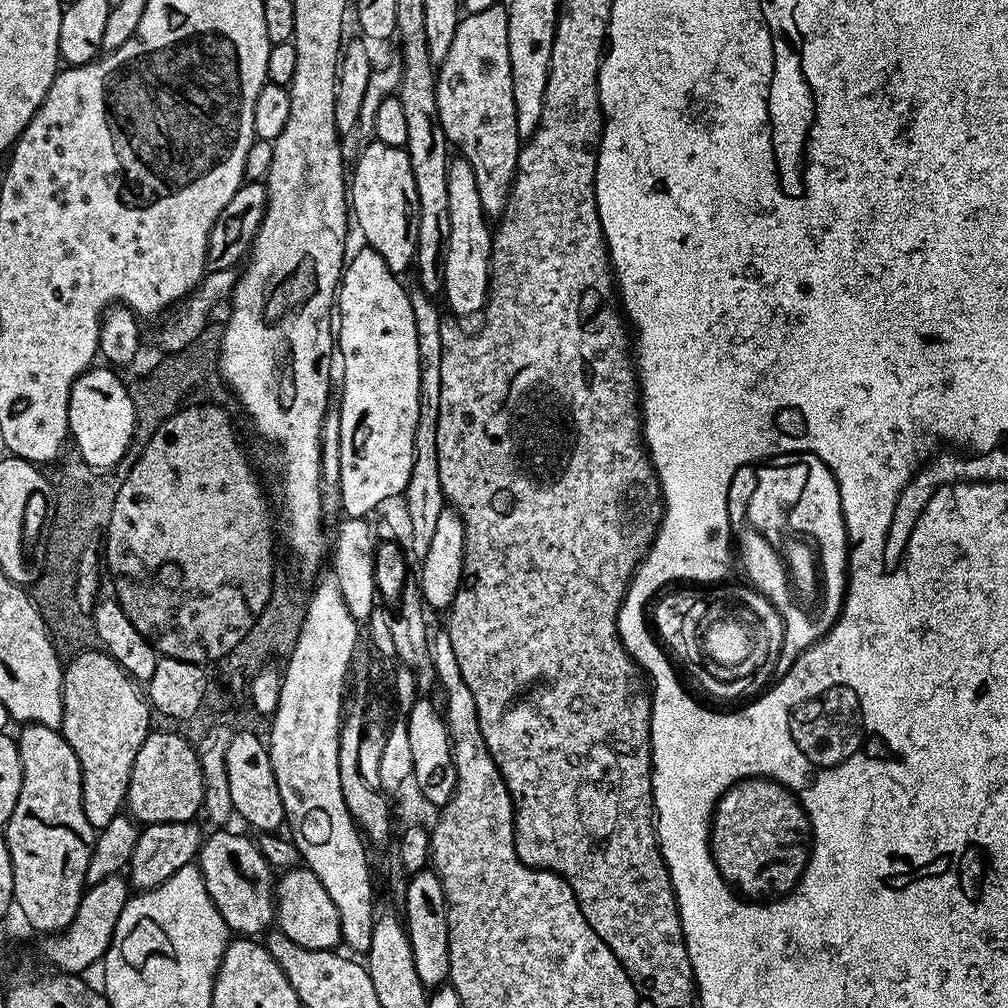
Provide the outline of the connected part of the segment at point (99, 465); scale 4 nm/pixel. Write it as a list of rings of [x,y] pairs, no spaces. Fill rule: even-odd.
[[[93,366],[72,383],[68,399],[68,430],[76,439],[78,454],[93,470],[115,469],[117,462],[132,445],[132,431],[136,425],[136,406],[133,393],[115,376],[108,366]]]

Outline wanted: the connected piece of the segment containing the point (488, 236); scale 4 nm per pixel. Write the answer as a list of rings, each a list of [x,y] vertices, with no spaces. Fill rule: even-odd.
[[[463,158],[449,159],[448,169],[446,170],[447,183],[447,205],[450,208],[450,242],[447,247],[446,262],[445,262],[445,282],[442,291],[443,298],[448,299],[448,304],[460,316],[472,316],[483,313],[484,305],[488,303],[488,280],[492,277],[492,237],[494,235],[493,229],[490,227],[489,217],[485,216],[482,210],[482,198],[478,198],[478,182],[474,182],[474,170],[470,166],[470,162]]]

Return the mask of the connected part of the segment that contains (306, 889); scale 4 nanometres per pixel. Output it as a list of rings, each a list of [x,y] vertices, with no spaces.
[[[306,866],[287,869],[284,876],[275,881],[274,895],[276,897],[275,923],[287,938],[299,946],[310,950],[335,949],[341,943],[340,919],[330,894],[326,894],[326,886],[318,882],[318,878]]]

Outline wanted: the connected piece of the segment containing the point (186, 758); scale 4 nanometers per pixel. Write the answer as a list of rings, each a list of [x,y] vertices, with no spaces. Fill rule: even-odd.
[[[149,731],[146,742],[134,758],[134,766],[128,783],[127,811],[141,825],[162,822],[195,821],[204,806],[204,779],[202,766],[196,757],[196,749],[178,731]]]

